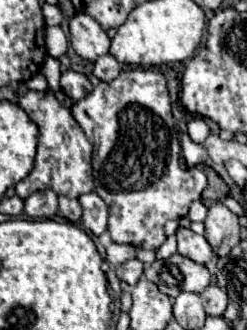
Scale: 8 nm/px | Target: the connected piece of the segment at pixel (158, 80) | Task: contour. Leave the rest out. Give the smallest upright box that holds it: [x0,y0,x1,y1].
[72,67,208,251]

